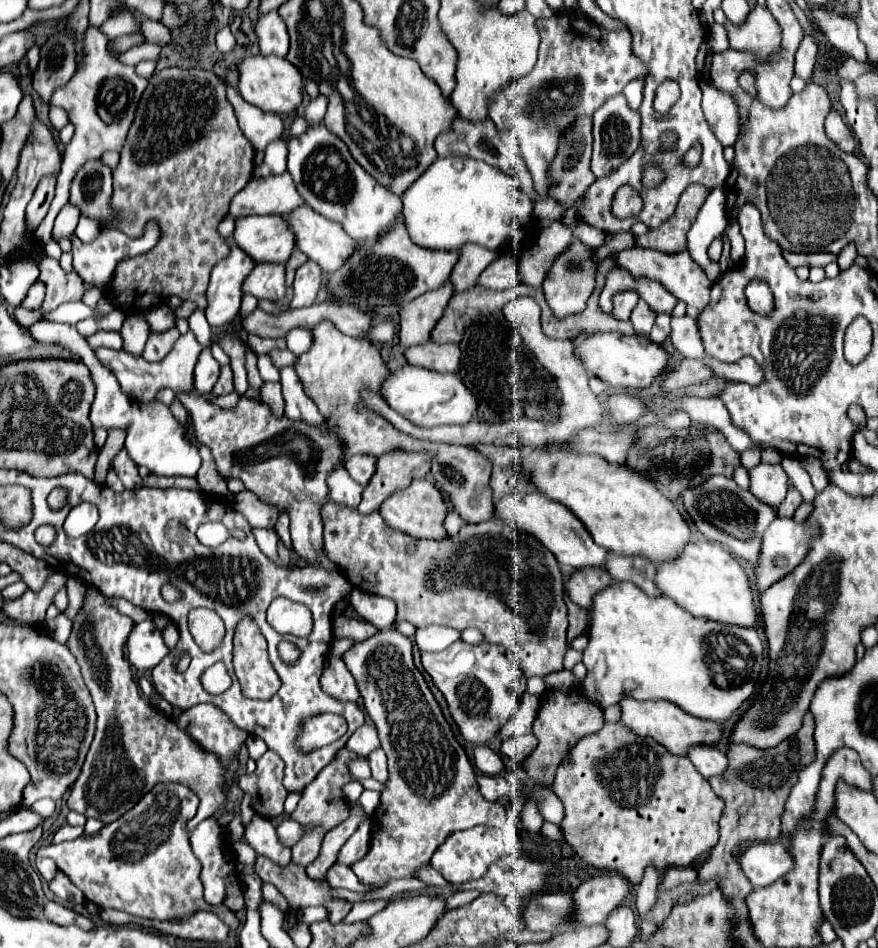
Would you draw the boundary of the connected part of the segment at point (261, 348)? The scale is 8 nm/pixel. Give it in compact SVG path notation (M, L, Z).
M248 335L246 343L248 343L248 349L252 349L256 355L262 355L268 349L274 349L274 347L286 349L286 343L282 339L262 339L262 337L256 337L256 335Z

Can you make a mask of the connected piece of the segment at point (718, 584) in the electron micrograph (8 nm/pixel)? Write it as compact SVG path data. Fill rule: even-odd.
M706 539L696 541L686 547L682 559L656 565L656 583L666 597L674 599L696 617L706 617L718 623L740 627L754 627L758 621L758 609L754 605L750 577L746 575L738 559L720 543L714 545Z

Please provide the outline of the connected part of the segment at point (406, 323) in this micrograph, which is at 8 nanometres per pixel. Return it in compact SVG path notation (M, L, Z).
M452 283L440 287L438 291L428 291L426 295L402 305L400 311L400 347L410 349L430 341L430 331L442 317L446 303L452 297Z

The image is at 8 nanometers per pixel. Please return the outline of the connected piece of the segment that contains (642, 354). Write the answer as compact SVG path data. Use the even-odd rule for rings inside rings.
M590 333L588 337L574 337L572 339L582 359L586 371L590 375L600 377L602 381L610 383L612 389L648 389L656 381L662 379L664 371L670 363L670 353L656 343L650 343L646 335L622 335L622 333Z

